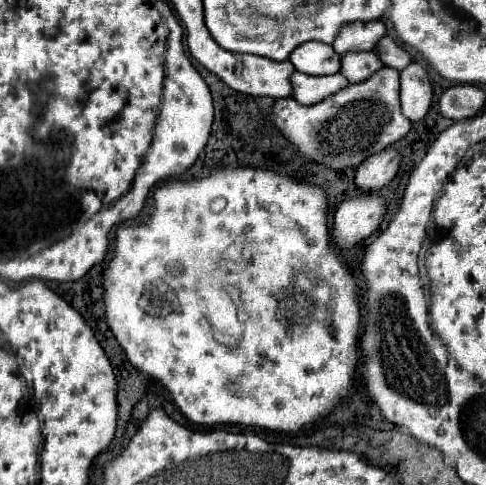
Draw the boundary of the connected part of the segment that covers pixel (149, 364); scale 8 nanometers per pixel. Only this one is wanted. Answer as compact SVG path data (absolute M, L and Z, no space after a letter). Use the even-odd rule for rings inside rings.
M221 169L205 179L193 181L171 181L159 187L153 195L153 213L149 215L149 225L119 227L115 239L115 255L105 271L105 313L107 325L115 339L127 353L131 365L171 391L181 413L197 425L223 425L239 423L253 425L271 431L299 431L301 427L317 421L337 407L337 403L347 395L353 383L353 371L359 359L357 335L361 323L361 309L357 303L357 283L345 269L341 259L331 249L331 237L327 229L325 193L319 187L299 185L287 175L273 173L267 169ZM223 199L225 207L213 213L213 201Z

